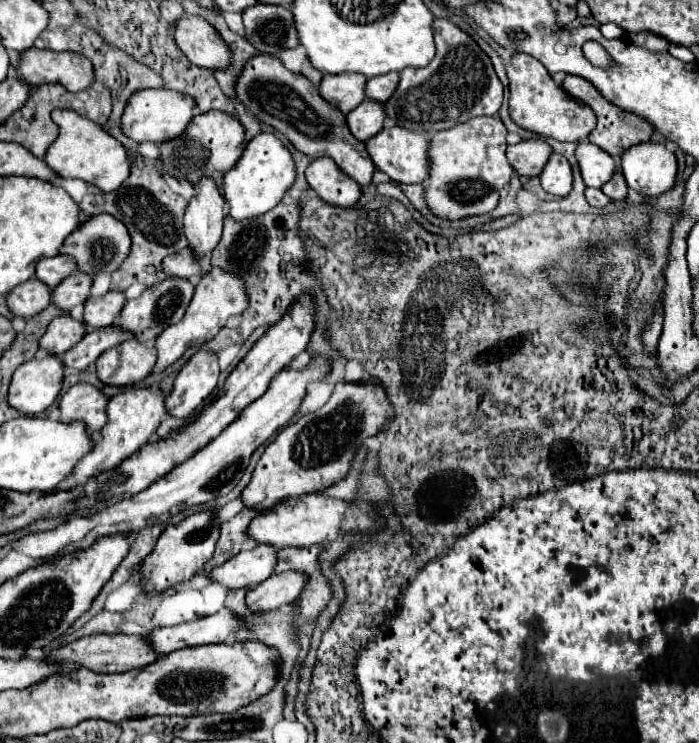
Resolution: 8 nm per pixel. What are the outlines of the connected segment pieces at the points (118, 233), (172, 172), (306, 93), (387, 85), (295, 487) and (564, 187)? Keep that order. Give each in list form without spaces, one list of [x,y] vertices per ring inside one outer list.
[[[99,214],[89,218],[85,224],[81,224],[63,244],[61,254],[69,254],[77,260],[77,266],[81,272],[87,274],[99,274],[99,272],[113,272],[121,266],[121,262],[127,258],[131,250],[131,238],[129,230],[125,230],[125,224],[109,214]]]
[[[219,110],[197,114],[179,138],[161,144],[165,172],[173,178],[187,178],[193,184],[199,182],[203,174],[209,174],[213,178],[217,172],[225,174],[225,170],[235,166],[237,158],[241,158],[241,150],[245,150],[243,124],[235,116]]]
[[[251,58],[237,80],[237,96],[261,122],[267,122],[275,130],[285,134],[291,144],[309,158],[329,156],[345,174],[349,174],[361,186],[369,186],[373,182],[373,174],[377,168],[373,166],[365,144],[357,142],[349,132],[343,112],[323,100],[317,88],[303,74],[287,70],[279,58]]]
[[[389,72],[383,76],[369,78],[365,92],[367,92],[367,98],[371,98],[371,100],[387,102],[393,96],[397,86],[399,86],[399,72]]]
[[[337,382],[331,398],[319,410],[283,428],[265,448],[249,486],[241,494],[243,502],[255,510],[269,510],[269,506],[285,498],[327,490],[347,478],[363,442],[379,434],[389,418],[393,418],[393,408],[389,406],[389,398],[385,398],[385,388],[373,386],[373,382]]]
[[[553,154],[539,178],[541,178],[543,190],[549,194],[567,196],[571,192],[573,172],[571,172],[571,166],[563,154]]]

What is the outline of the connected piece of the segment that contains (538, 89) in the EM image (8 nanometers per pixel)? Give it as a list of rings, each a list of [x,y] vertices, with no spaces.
[[[513,54],[511,64],[507,66],[507,76],[511,92],[509,114],[519,126],[561,142],[579,142],[591,134],[597,122],[593,110],[589,110],[589,106],[583,102],[569,98],[569,94],[565,94],[565,90],[553,82],[541,62],[529,58],[529,54]]]

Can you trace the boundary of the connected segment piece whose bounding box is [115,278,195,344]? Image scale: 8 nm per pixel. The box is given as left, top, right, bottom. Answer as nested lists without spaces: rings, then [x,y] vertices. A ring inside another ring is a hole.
[[[165,278],[157,286],[147,288],[139,298],[129,300],[123,306],[115,324],[125,328],[125,330],[131,330],[139,342],[153,344],[153,340],[157,338],[157,334],[161,334],[161,330],[165,330],[171,324],[177,324],[183,318],[189,302],[191,302],[193,290],[195,290],[195,286],[187,278]]]

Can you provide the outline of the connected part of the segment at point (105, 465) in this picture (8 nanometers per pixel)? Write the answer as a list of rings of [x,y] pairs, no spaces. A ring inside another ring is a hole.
[[[159,386],[149,388],[129,388],[117,396],[113,396],[107,404],[107,424],[101,428],[101,436],[95,440],[95,450],[87,454],[73,470],[73,474],[57,486],[57,490],[71,490],[79,484],[83,484],[87,478],[97,476],[103,470],[115,468],[119,462],[129,458],[133,452],[137,452],[143,444],[149,442],[149,438],[155,434],[155,430],[161,424],[161,418],[167,414],[165,410],[165,392]]]

